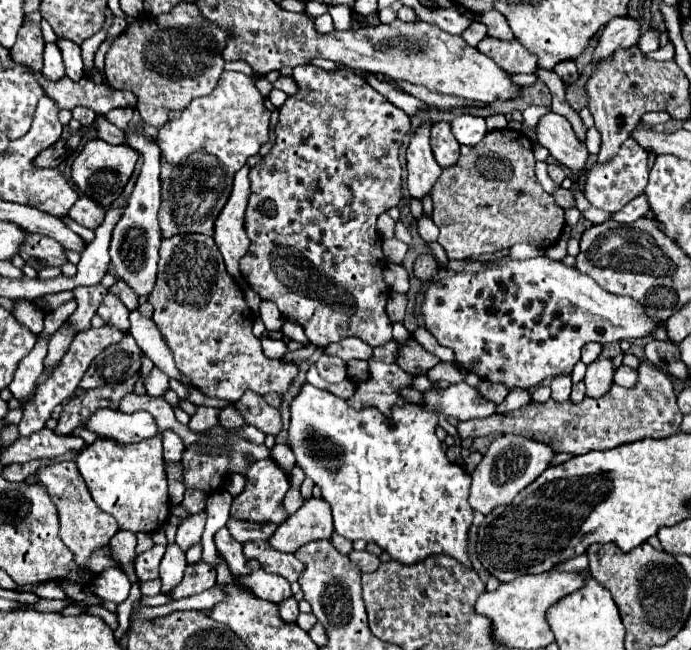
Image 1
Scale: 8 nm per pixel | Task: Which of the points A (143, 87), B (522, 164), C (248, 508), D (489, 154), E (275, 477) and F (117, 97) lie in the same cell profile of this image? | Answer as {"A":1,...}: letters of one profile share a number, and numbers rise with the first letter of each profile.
{"A":1,"B":2,"C":3,"D":2,"E":3,"F":4}

